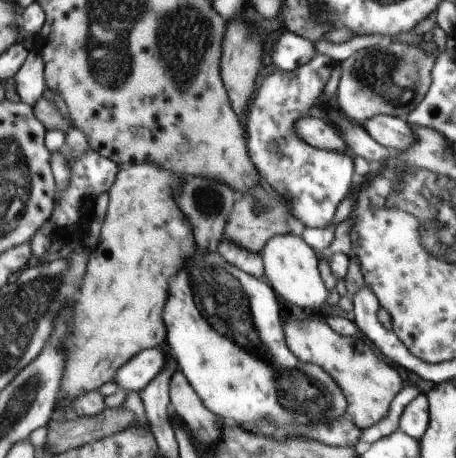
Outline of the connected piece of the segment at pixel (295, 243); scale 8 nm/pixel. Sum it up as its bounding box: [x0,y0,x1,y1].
[259,233,328,314]

